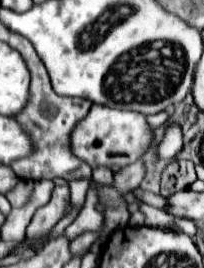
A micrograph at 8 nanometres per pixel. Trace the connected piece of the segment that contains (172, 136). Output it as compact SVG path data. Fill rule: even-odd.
M171 125L163 137L163 141L159 143L159 157L165 159L173 159L177 153L181 151L181 129L177 125Z

